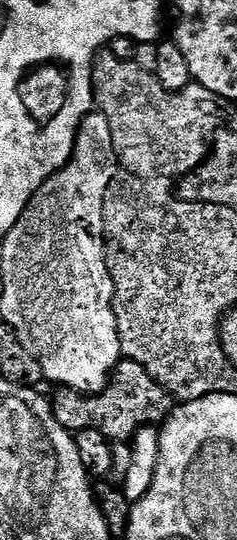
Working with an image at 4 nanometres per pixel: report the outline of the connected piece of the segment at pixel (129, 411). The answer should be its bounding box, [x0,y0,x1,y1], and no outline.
[51,360,152,444]

